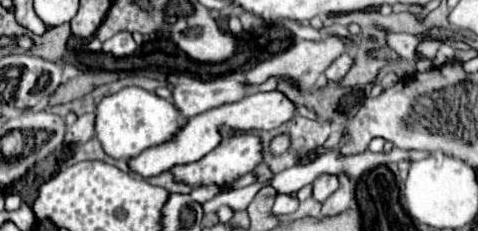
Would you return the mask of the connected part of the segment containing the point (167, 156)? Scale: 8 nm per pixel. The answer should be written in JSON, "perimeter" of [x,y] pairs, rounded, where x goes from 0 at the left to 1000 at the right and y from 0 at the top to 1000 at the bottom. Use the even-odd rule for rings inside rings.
{"perimeter":[[[582,385],[561,394],[561,403],[536,394],[536,403],[527,403],[527,411],[494,437],[494,446],[473,446],[473,455],[448,463],[439,481],[427,481],[427,489],[402,506],[393,524],[393,541],[360,610],[297,654],[289,680],[272,688],[268,714],[293,766],[318,766],[318,758],[331,758],[339,740],[351,740],[364,706],[402,706],[402,697],[414,697],[423,671],[439,662],[460,619],[464,558],[502,558],[502,567],[577,558],[590,532],[607,524],[615,498],[619,498],[615,446],[594,403],[586,403]]]}

